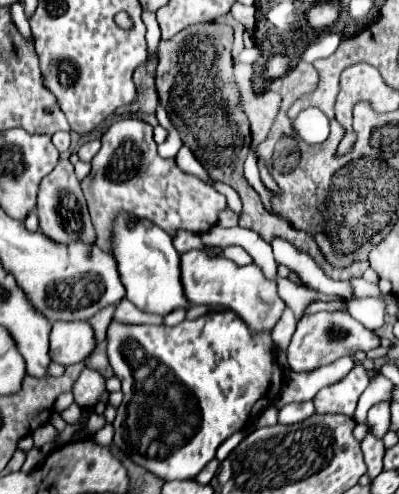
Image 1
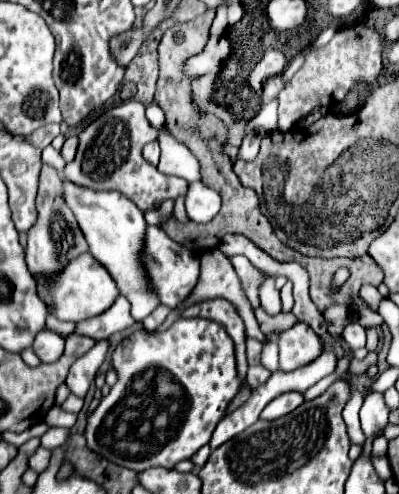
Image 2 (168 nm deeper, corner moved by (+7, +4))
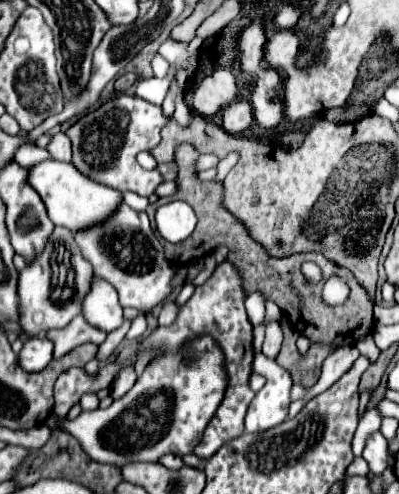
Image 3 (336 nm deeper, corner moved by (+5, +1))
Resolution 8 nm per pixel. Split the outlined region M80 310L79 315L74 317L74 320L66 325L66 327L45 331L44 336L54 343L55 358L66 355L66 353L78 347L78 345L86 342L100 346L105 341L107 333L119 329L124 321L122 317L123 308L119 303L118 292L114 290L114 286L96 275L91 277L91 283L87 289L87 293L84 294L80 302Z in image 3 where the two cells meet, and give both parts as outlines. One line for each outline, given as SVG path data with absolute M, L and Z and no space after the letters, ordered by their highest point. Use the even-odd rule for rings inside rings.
M96 275L80 302L80 314L89 325L111 333L123 324L123 308L114 286Z
M79 313L66 327L45 331L44 336L54 343L54 357L59 358L86 342L100 346L107 333L89 325Z

